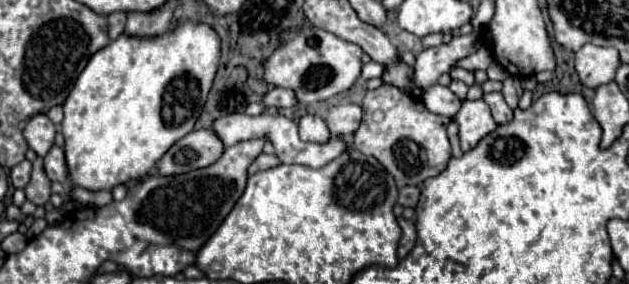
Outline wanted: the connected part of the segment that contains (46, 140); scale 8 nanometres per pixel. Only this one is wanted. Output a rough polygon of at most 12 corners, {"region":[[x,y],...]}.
{"region":[[46,115],[26,123],[28,145],[44,157],[54,145],[56,125]]}

